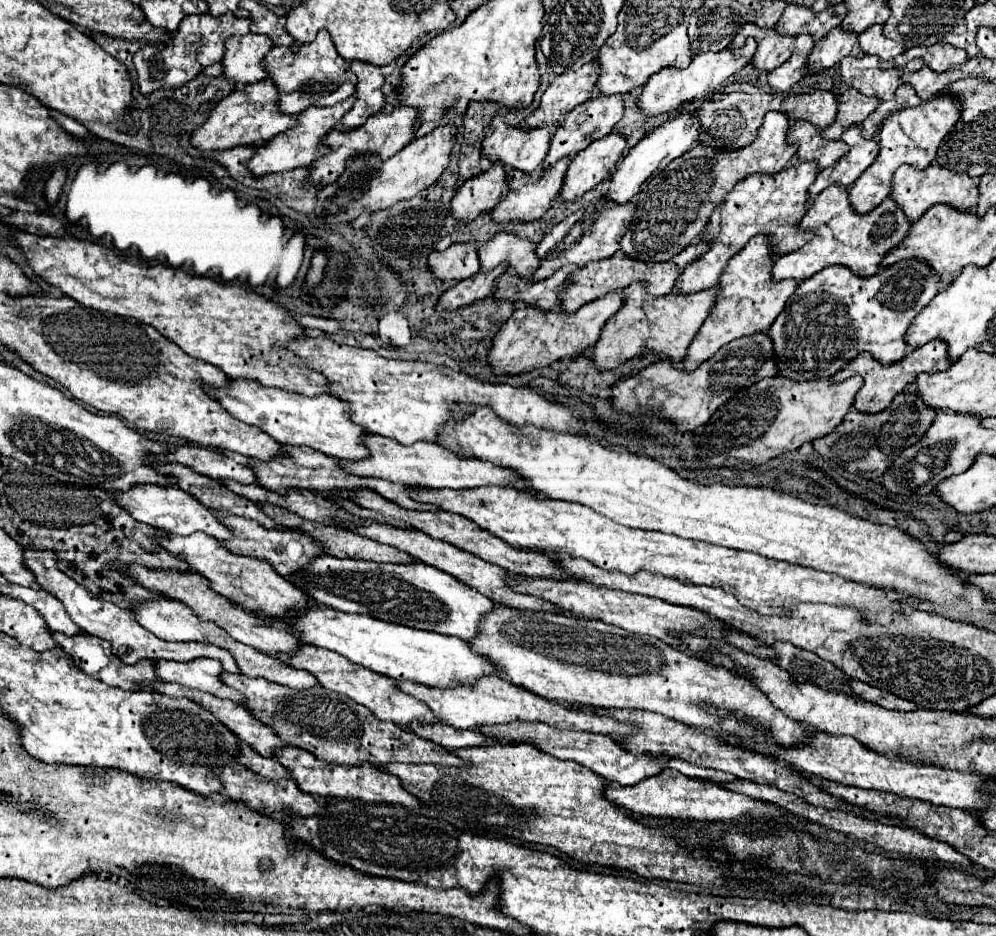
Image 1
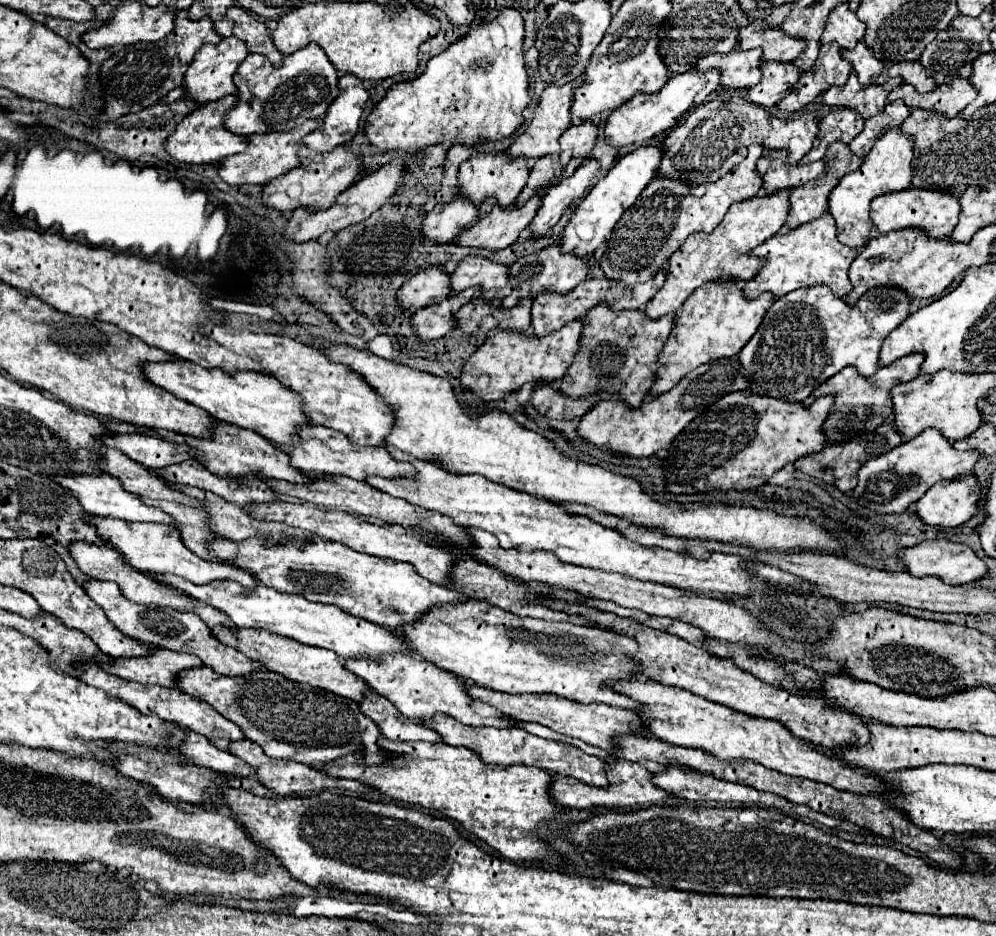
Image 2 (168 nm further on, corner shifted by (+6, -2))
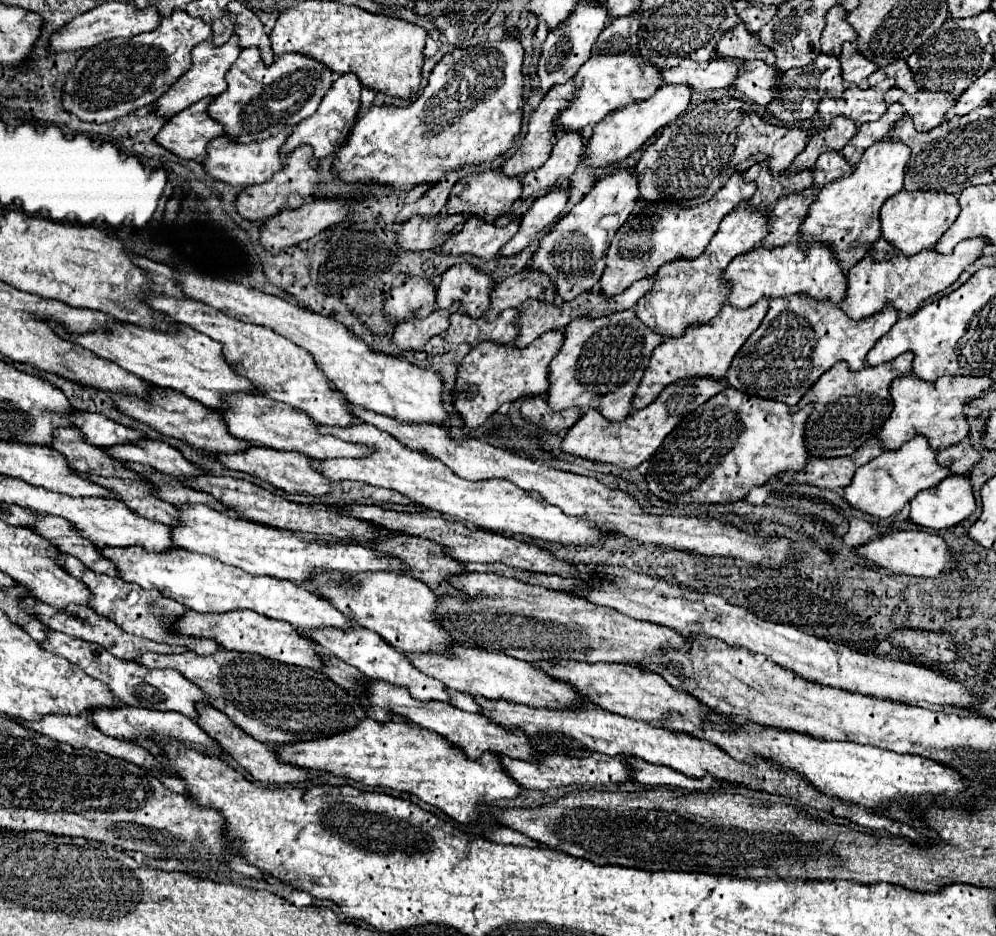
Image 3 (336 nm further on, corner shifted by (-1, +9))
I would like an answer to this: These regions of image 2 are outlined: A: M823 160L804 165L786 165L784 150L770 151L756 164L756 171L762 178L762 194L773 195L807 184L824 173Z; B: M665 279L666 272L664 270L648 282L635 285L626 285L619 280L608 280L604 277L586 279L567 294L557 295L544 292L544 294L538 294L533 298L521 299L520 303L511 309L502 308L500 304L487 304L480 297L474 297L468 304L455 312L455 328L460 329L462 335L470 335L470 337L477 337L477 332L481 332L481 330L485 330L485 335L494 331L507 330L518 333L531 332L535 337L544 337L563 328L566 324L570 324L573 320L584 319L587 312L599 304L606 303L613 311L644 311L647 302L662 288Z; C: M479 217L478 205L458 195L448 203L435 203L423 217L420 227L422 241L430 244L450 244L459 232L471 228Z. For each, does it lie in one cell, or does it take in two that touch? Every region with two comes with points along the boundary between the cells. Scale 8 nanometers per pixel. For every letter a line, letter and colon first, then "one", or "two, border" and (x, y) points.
A: one
B: two, border (533, 298), (531, 300), (529, 322), (531, 331)
C: one

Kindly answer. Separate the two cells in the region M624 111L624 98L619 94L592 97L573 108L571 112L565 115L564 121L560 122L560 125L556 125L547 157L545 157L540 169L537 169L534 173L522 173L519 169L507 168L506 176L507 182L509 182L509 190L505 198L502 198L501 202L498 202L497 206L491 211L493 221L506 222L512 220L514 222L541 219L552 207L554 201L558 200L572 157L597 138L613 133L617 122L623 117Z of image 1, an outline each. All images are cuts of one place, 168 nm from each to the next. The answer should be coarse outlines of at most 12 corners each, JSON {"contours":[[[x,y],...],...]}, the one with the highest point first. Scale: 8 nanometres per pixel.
{"contours":[[[619,94],[592,97],[556,125],[542,167],[613,133]],[[572,157],[534,173],[507,168],[493,221],[534,221],[558,200]]]}

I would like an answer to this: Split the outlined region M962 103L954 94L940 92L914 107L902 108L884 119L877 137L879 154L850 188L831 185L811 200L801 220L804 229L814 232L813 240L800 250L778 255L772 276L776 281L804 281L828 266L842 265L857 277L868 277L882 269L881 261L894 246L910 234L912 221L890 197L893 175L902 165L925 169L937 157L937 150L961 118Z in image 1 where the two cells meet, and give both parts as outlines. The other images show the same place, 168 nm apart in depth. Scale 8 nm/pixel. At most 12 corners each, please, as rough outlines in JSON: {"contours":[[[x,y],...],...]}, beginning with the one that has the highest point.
{"contours":[[[940,92],[884,119],[879,154],[849,188],[869,213],[902,165],[925,169],[961,118]],[[831,185],[801,226],[814,238],[776,257],[776,281],[833,265],[882,269],[913,224],[890,196],[869,213]]]}

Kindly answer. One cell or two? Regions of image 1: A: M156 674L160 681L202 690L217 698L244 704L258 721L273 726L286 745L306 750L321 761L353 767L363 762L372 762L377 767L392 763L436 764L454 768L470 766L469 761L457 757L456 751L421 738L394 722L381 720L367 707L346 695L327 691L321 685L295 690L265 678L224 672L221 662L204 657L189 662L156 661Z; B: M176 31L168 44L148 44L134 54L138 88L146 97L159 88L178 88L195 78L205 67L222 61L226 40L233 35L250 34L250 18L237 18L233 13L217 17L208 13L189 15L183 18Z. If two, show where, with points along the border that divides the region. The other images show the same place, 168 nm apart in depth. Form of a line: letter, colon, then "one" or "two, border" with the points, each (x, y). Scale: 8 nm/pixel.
A: two, border (223, 670), (220, 674), (220, 679), (239, 691), (245, 697), (244, 703)
B: one

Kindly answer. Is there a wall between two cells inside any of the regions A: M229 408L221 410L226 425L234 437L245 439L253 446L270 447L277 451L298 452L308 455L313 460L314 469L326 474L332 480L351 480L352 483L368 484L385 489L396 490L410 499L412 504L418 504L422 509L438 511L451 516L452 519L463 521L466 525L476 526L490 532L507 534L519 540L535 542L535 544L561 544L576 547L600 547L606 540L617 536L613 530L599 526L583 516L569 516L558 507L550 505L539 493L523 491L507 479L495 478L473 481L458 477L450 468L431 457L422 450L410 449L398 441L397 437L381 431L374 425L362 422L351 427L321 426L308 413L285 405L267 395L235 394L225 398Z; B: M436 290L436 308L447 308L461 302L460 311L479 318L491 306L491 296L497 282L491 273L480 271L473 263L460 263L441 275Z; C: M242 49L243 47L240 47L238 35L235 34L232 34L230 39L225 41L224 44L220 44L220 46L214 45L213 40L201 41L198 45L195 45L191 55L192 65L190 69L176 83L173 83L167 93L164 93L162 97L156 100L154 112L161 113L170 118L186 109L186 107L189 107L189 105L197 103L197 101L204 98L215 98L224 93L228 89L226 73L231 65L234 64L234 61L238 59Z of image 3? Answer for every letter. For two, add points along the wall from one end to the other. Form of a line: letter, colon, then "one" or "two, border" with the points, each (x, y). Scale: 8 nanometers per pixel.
A: two, border (321, 426), (321, 433), (366, 444), (374, 451), (365, 457), (313, 460)
B: one
C: one

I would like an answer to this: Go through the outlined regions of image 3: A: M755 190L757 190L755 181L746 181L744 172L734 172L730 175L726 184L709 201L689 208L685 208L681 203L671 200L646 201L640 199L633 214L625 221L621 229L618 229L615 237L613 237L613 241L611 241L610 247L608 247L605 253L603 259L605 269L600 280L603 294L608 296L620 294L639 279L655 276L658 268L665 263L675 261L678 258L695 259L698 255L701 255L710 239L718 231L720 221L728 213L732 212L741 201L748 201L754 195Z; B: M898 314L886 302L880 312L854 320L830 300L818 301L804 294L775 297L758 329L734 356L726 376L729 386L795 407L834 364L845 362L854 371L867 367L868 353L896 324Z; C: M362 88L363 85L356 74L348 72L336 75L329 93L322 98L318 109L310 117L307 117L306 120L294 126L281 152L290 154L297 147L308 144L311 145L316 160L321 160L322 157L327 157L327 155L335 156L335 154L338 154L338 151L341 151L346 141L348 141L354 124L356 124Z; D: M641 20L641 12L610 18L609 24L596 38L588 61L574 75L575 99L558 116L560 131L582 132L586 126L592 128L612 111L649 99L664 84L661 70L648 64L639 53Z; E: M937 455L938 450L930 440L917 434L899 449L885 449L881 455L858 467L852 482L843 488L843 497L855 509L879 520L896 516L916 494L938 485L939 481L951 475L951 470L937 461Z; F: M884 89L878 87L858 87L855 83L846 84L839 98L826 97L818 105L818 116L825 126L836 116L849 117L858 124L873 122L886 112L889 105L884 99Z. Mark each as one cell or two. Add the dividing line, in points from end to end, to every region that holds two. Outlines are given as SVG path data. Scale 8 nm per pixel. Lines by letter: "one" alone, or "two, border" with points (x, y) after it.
A: one
B: one
C: one
D: one
E: one
F: one

